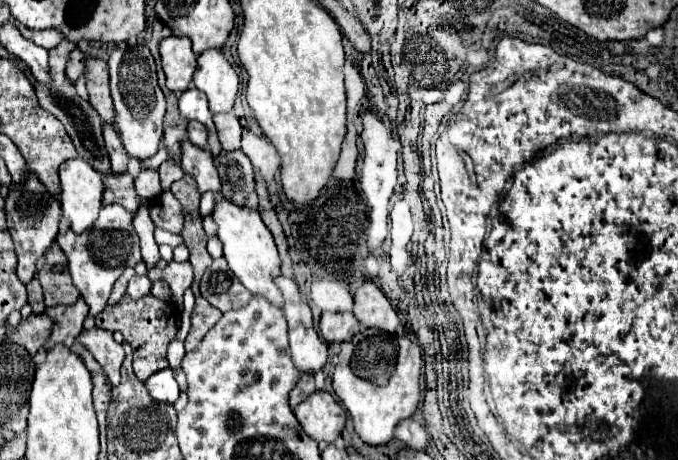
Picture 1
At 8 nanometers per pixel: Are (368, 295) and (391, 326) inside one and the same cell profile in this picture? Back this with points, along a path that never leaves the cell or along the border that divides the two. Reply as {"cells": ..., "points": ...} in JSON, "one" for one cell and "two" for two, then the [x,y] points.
{"cells":"one","points":[[383,307]]}

